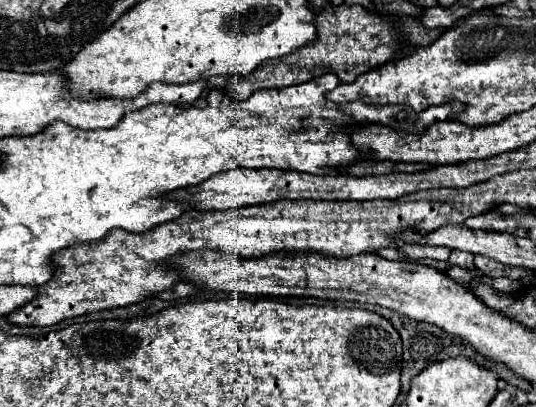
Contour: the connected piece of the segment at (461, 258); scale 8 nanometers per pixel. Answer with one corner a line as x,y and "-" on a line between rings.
452,250
448,262
454,266
460,266
460,268
466,268
466,270
474,270
474,256
460,252
460,250

